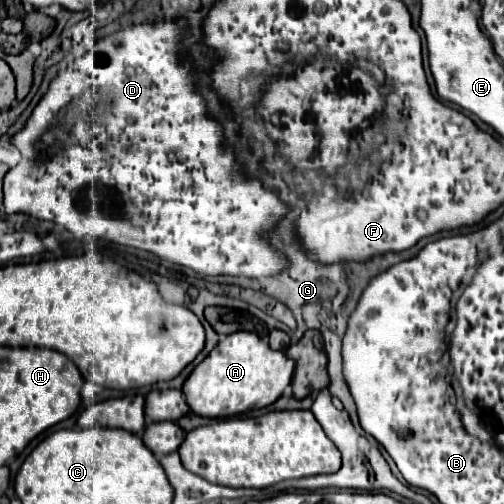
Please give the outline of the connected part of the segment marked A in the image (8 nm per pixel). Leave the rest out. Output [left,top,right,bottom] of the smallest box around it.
[182,332,294,418]

